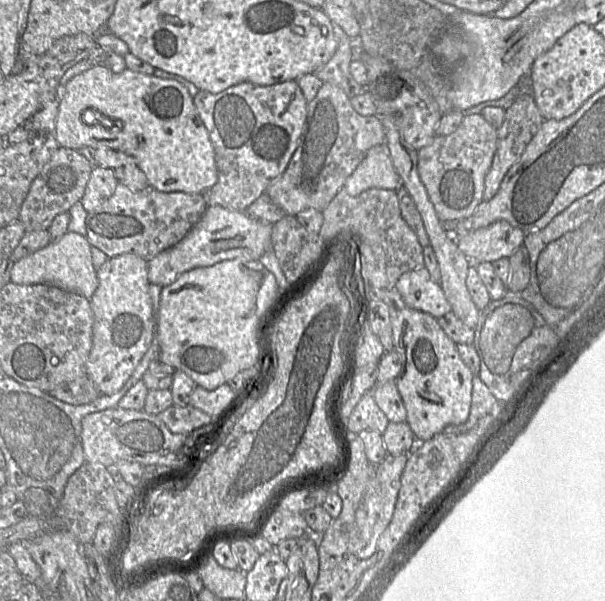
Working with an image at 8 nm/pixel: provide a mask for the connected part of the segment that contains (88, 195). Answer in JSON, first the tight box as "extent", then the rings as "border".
{"extent":[80,166,118,213],"border":[[[94,166],[80,200],[85,211],[90,213],[102,206],[114,193],[117,183],[118,180],[111,169]]]}

